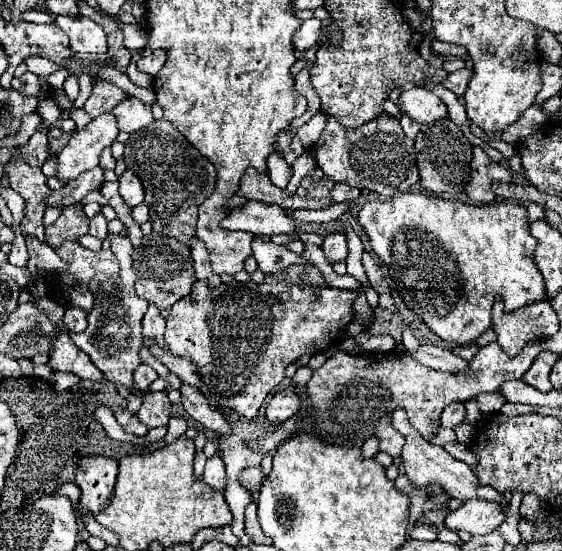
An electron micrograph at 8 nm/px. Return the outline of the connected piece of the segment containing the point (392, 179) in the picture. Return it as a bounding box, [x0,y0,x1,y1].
[311,113,419,197]

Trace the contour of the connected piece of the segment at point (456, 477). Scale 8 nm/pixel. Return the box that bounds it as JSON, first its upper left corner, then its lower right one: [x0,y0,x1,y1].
[393,407,509,513]

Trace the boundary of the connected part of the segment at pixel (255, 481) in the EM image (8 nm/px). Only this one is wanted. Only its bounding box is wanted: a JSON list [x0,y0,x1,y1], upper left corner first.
[241,467,265,489]

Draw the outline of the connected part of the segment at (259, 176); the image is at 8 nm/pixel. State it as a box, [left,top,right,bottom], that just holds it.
[237,169,327,209]

